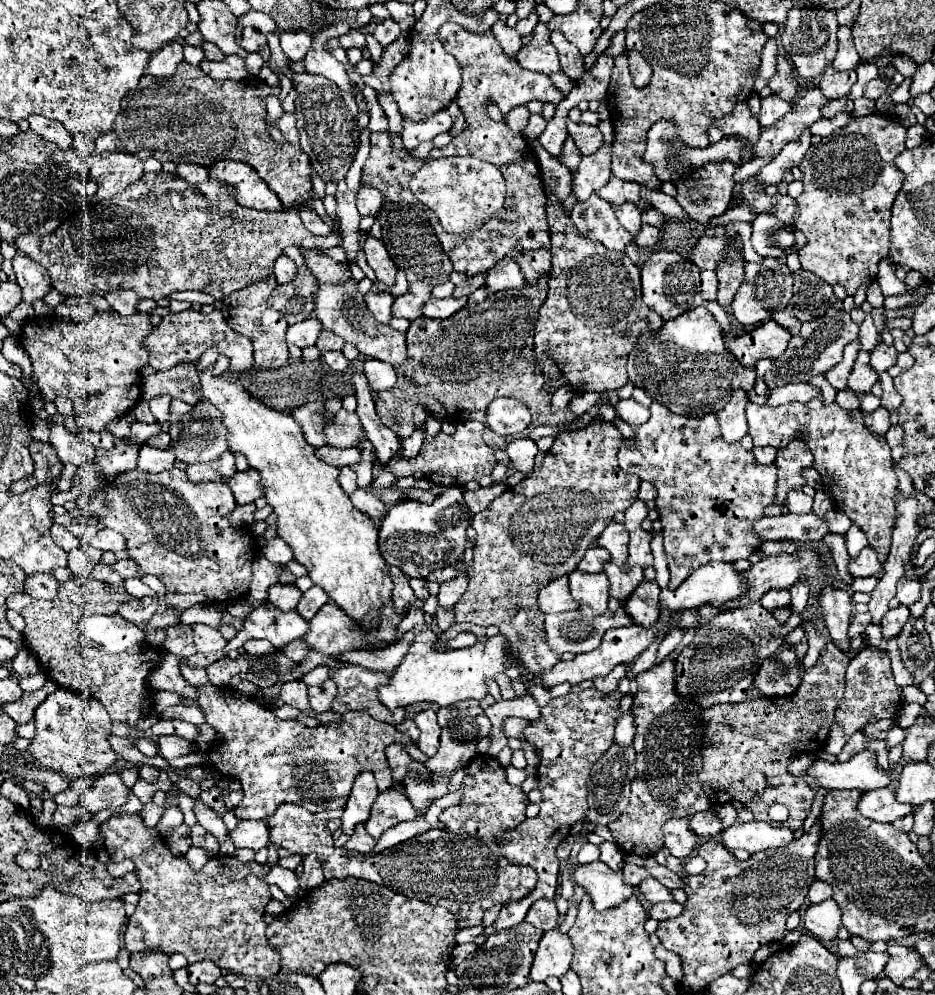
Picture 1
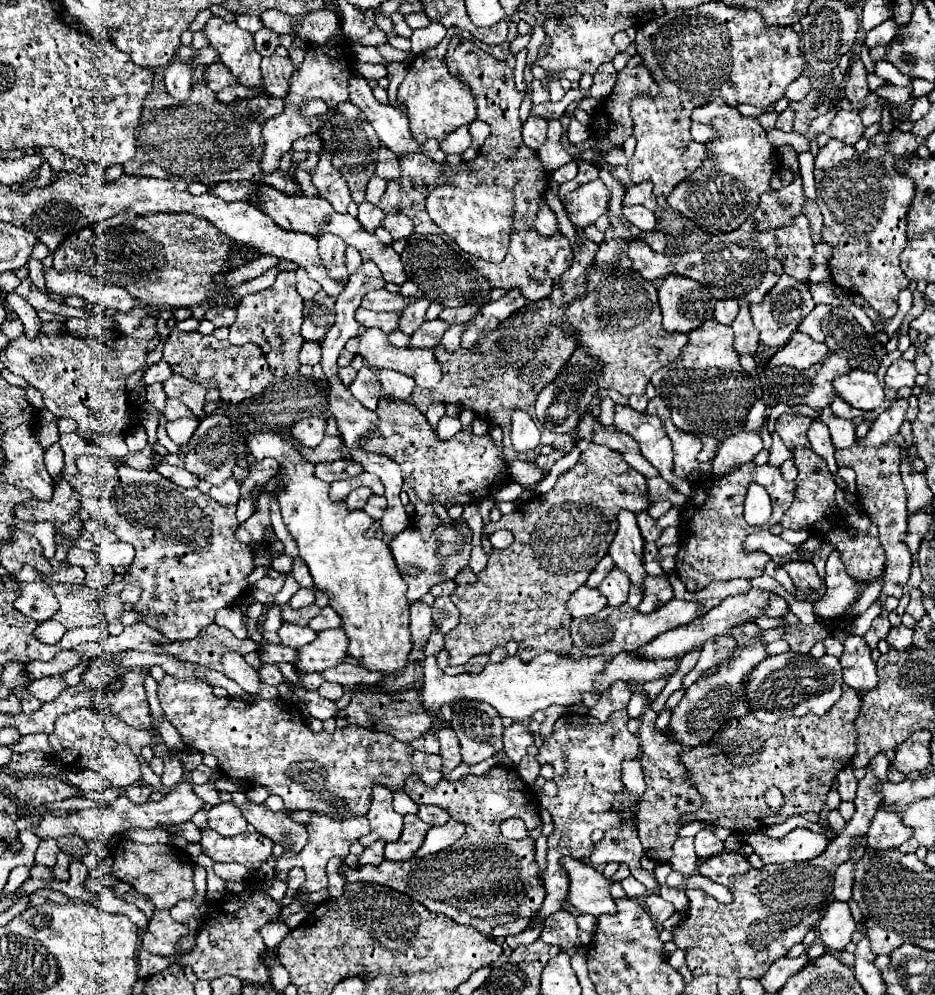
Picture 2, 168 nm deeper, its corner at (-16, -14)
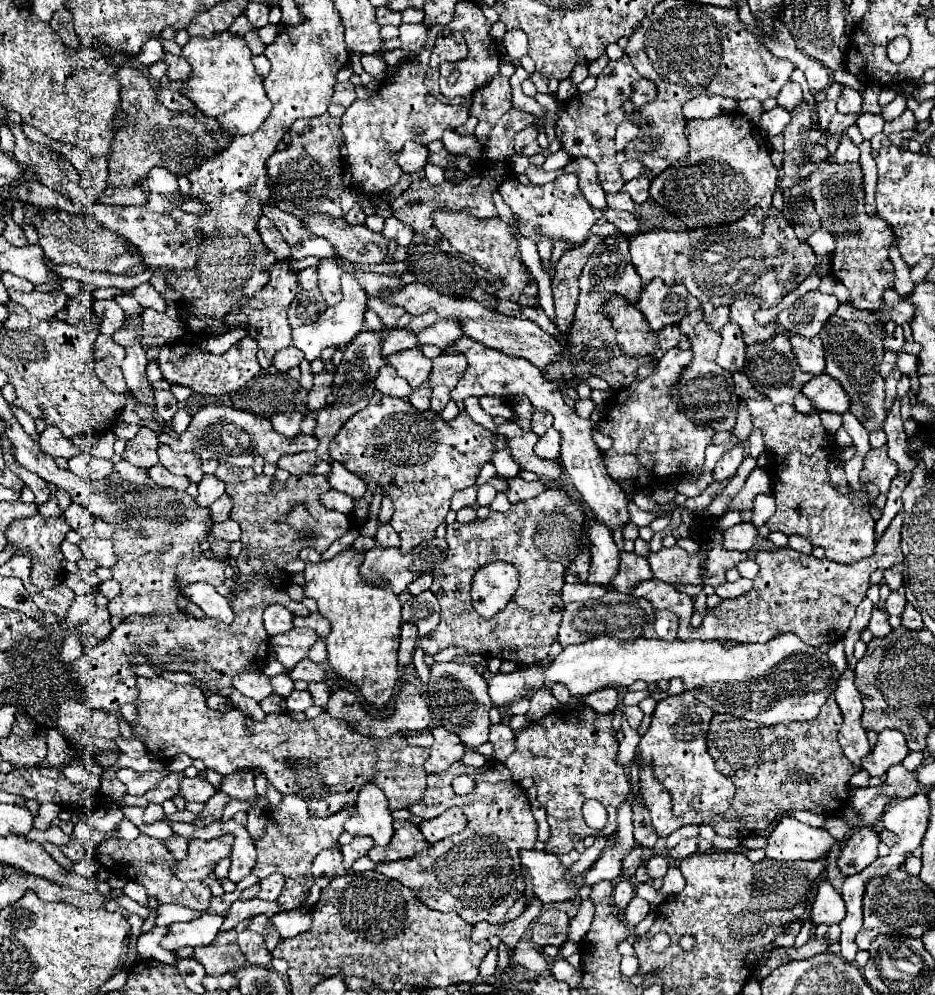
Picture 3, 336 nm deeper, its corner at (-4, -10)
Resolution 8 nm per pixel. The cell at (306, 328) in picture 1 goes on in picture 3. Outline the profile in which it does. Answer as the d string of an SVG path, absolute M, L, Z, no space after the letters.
M286 347L286 349L280 349L276 355L274 355L274 361L272 365L280 371L280 373L286 373L290 367L296 367L300 365L300 361L304 359L304 355L300 355L300 351L296 351L296 347Z

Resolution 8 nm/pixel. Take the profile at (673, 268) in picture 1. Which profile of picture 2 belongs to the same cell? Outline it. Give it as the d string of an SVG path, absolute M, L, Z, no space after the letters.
M668 275L658 289L658 303L666 331L690 333L714 317L716 299L698 281L684 279L684 275Z

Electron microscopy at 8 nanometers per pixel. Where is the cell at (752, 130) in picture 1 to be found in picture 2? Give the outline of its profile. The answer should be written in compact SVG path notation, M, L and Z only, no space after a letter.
M720 99L694 109L692 121L706 123L718 131L718 141L708 143L710 153L716 155L716 165L708 167L708 163L704 163L704 167L680 183L666 201L710 235L734 231L756 209L760 195L770 191L770 177L780 167L778 153L768 143L766 131L756 117L744 117L736 107L728 107Z

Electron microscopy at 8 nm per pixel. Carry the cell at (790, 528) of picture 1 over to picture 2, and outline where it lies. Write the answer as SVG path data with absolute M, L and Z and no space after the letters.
M756 531L756 533L748 535L744 549L746 551L764 551L772 559L776 559L776 557L798 553L800 551L800 545L786 543L784 539L780 539L780 535L774 535L770 531Z

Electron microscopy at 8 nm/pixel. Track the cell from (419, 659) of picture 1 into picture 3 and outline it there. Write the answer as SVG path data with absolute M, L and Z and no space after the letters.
M782 633L770 639L764 645L752 645L752 643L736 643L732 647L726 647L726 641L664 641L664 639L632 639L622 641L614 637L596 637L588 639L580 645L566 647L550 667L542 667L540 663L518 667L512 673L498 673L488 681L488 693L492 697L492 703L498 707L506 707L514 703L516 699L522 699L528 695L528 691L536 691L540 687L552 689L554 683L564 683L570 689L570 695L590 695L604 687L628 687L634 681L670 681L674 677L680 677L684 683L684 691L696 691L696 699L702 701L706 707L710 707L714 713L728 713L734 717L760 721L764 725L778 725L778 723L792 723L792 721L810 721L820 713L820 707L826 703L828 695L836 691L838 683L838 671L834 663L824 655L820 649L806 645L798 635L794 633Z

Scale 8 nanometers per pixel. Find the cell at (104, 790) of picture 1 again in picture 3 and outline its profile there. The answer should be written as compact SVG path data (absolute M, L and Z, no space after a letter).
M118 769L116 771L116 777L126 785L130 795L144 795L146 791L158 787L158 783L168 775L170 775L168 769L150 771L150 773L136 773L134 769Z

